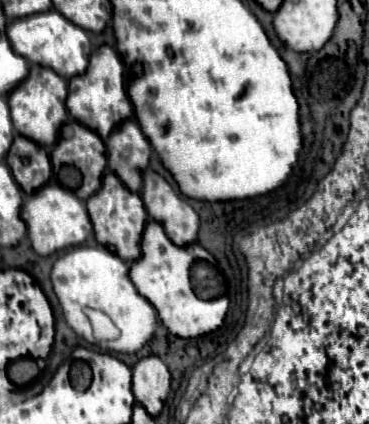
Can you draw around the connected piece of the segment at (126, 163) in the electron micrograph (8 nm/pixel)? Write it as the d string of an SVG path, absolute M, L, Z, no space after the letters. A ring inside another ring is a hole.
M135 119L123 121L107 139L109 167L135 193L141 191L143 171L149 165L151 153L151 143Z

